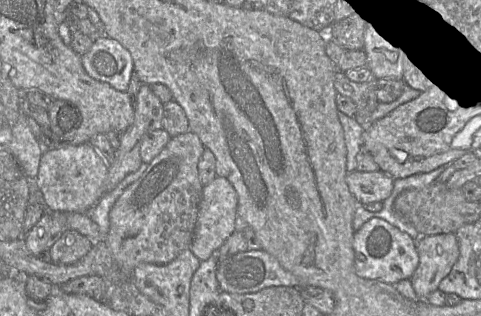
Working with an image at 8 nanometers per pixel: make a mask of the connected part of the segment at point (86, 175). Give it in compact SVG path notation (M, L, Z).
M90 143L46 148L41 156L36 185L51 211L87 213L105 194L108 164Z

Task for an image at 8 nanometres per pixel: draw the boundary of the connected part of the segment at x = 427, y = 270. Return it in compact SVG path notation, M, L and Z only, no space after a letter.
M455 233L421 236L416 242L419 265L411 277L411 283L418 300L428 300L428 296L438 289L440 282L450 273L459 258L459 243Z

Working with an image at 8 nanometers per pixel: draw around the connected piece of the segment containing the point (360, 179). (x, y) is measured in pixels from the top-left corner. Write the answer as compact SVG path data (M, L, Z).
M378 170L348 172L346 182L358 203L369 205L385 201L392 193L394 181L390 175Z

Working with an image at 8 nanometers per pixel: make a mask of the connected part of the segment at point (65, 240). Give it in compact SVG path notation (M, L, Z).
M67 230L51 247L52 262L70 265L83 258L93 247L93 243L75 230Z

